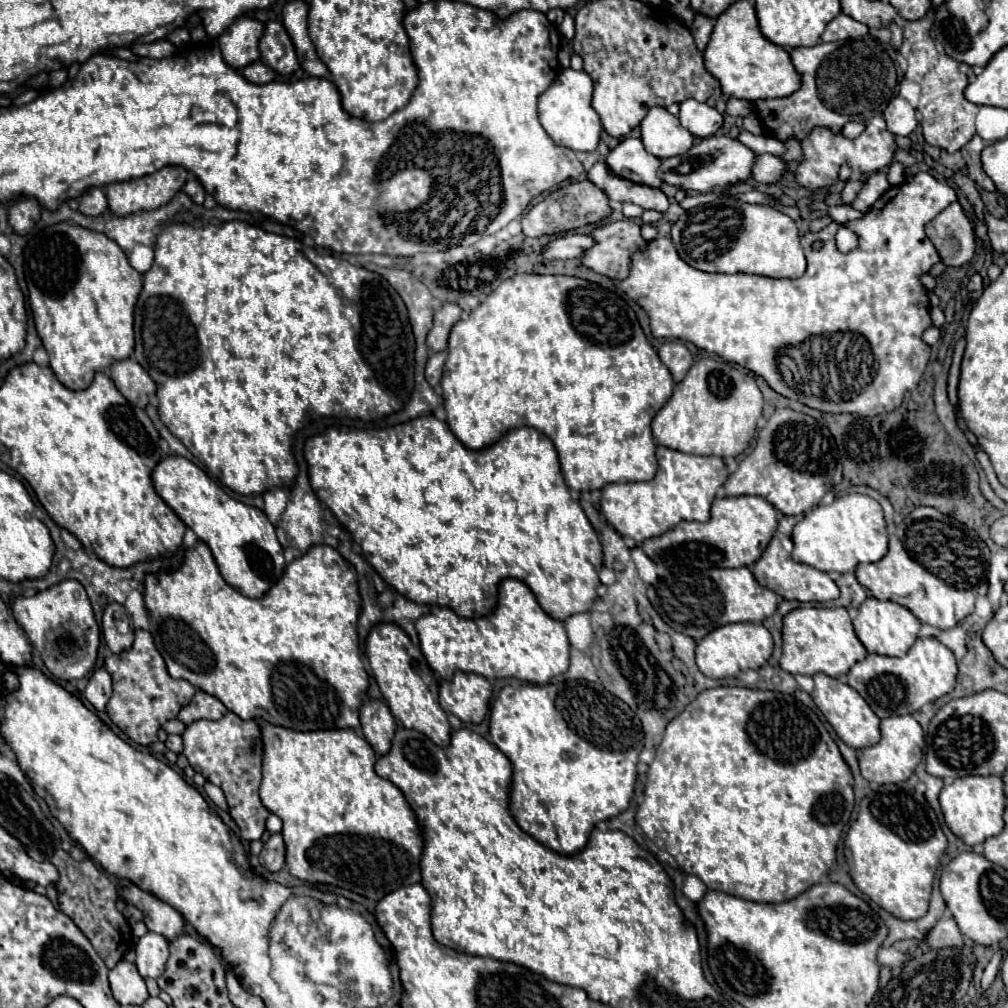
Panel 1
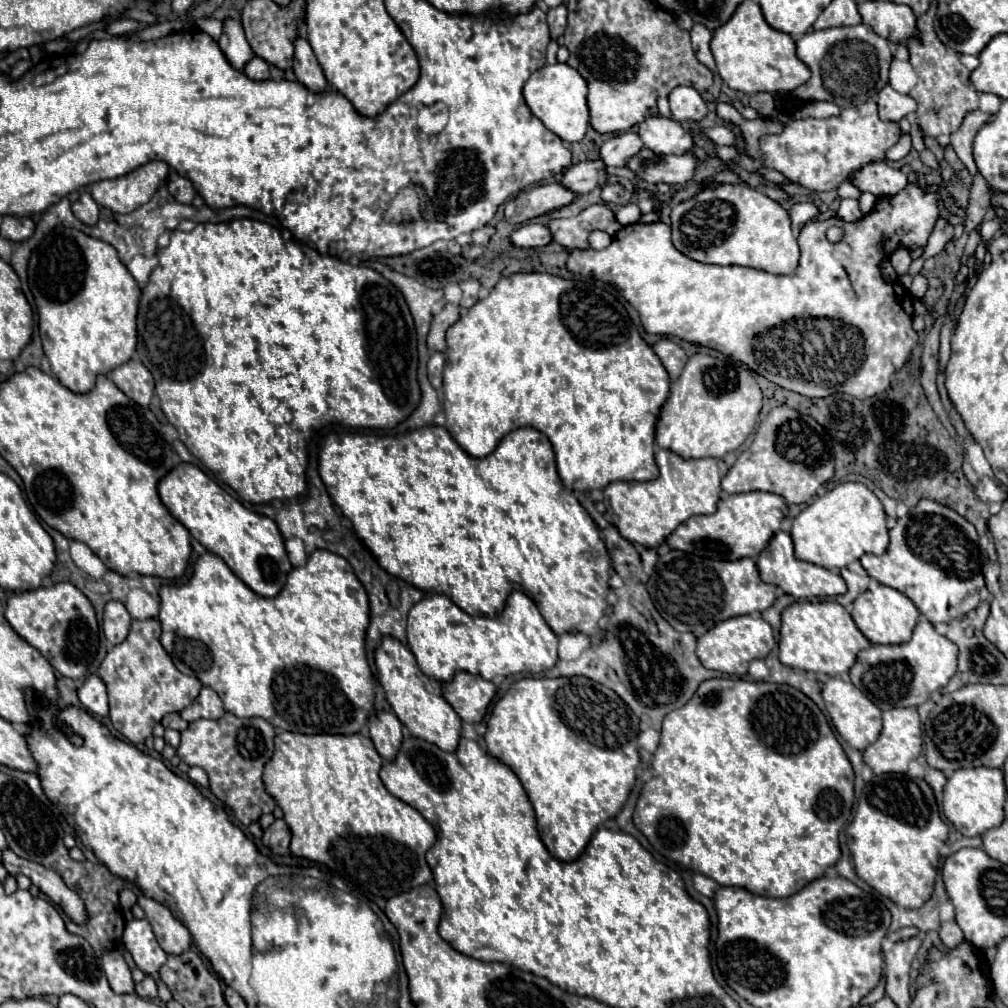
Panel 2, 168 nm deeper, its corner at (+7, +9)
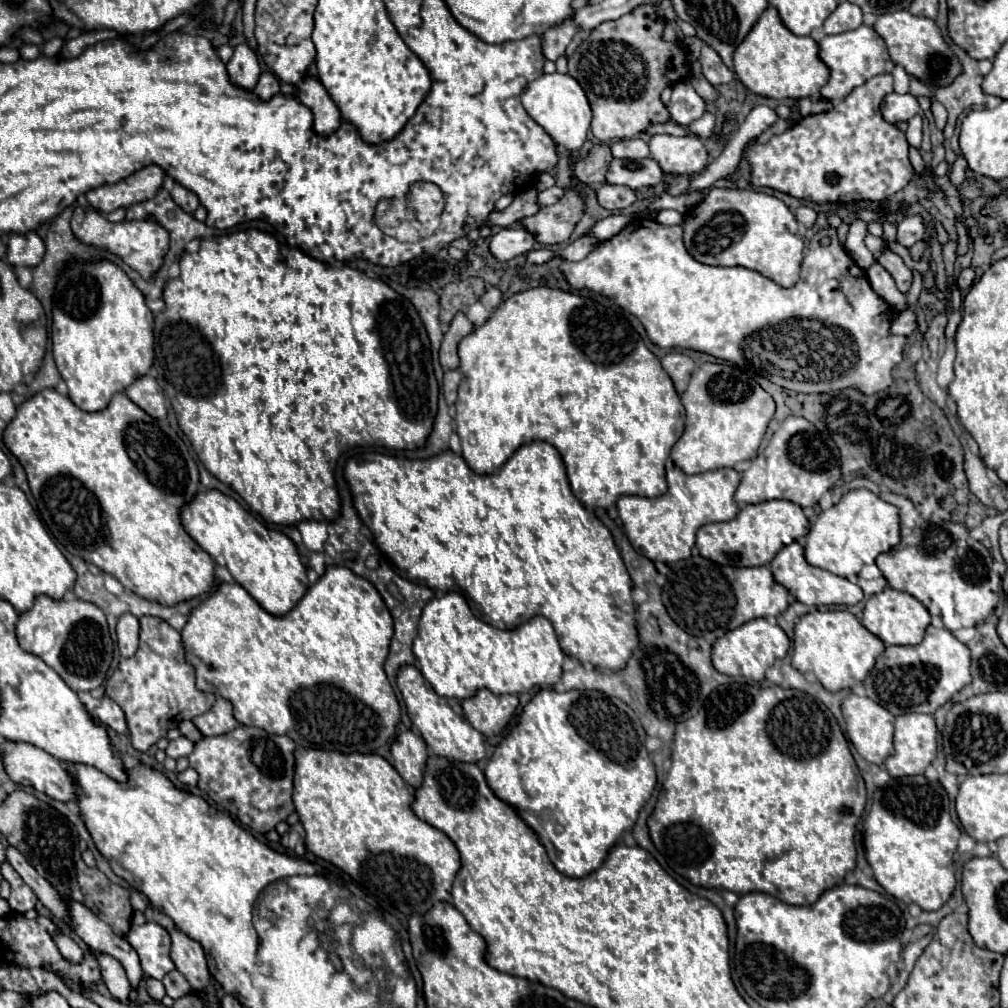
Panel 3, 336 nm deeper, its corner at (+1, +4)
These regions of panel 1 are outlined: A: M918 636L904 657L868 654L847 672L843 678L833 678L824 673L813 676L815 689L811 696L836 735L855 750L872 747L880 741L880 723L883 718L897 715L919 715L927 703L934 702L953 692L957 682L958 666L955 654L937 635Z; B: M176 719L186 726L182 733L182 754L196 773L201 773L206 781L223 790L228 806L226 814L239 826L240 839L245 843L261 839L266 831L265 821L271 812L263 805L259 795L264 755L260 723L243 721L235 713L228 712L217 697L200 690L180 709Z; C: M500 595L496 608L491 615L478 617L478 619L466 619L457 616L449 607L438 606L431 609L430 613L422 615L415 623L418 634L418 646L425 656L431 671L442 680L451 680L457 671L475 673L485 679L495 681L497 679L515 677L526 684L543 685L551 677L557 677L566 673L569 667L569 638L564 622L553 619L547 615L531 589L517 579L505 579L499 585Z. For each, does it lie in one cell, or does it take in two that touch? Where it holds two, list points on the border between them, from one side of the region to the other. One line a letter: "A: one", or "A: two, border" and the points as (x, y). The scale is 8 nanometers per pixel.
A: two, border (844, 678), (863, 699), (881, 720)
B: two, border (228, 712), (218, 719), (202, 718), (186, 726)
C: one

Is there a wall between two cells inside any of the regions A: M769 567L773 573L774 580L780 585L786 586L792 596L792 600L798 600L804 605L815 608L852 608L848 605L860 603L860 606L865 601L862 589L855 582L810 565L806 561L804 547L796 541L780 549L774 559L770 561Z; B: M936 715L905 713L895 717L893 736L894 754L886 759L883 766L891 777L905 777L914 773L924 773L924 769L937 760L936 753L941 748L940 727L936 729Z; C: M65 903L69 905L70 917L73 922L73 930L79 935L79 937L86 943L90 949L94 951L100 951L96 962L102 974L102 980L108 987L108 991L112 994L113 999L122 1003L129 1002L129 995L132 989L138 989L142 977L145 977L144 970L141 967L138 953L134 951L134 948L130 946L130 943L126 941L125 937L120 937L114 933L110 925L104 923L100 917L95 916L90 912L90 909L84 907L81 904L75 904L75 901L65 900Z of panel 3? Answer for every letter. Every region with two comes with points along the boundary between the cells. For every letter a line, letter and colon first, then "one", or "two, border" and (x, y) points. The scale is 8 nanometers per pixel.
A: one
B: one
C: two, border (100, 953), (110, 954), (121, 964), (127, 976), (127, 981), (132, 988)

